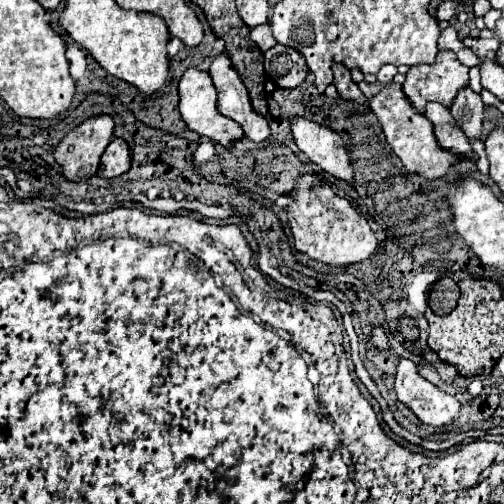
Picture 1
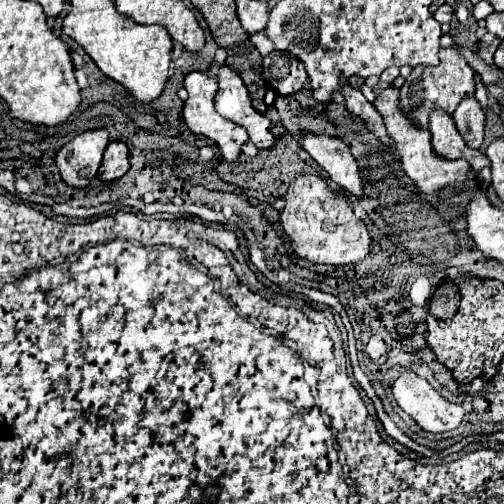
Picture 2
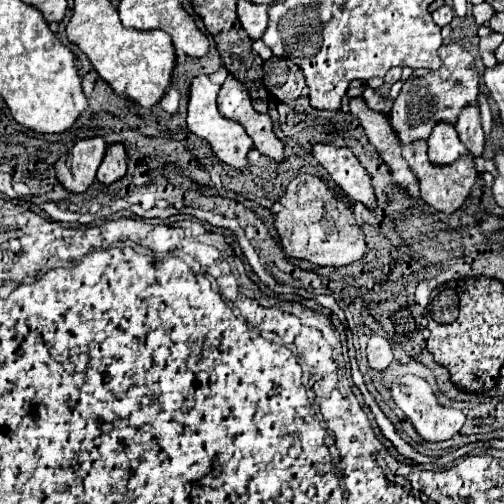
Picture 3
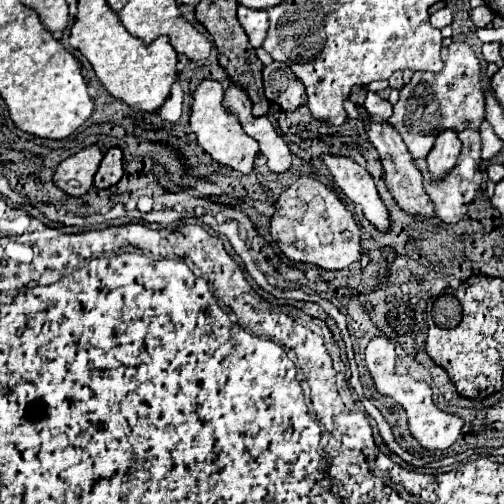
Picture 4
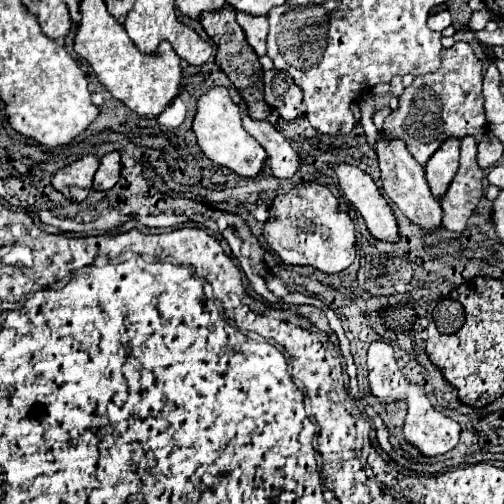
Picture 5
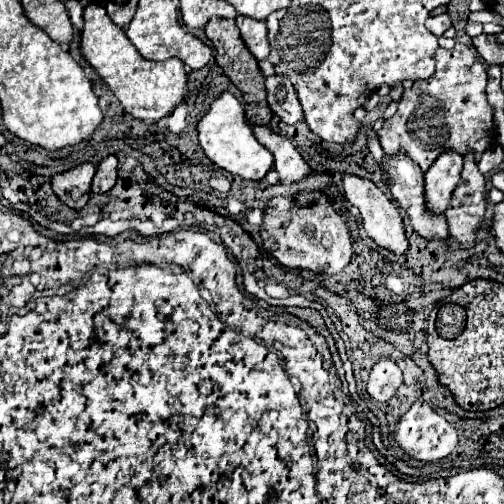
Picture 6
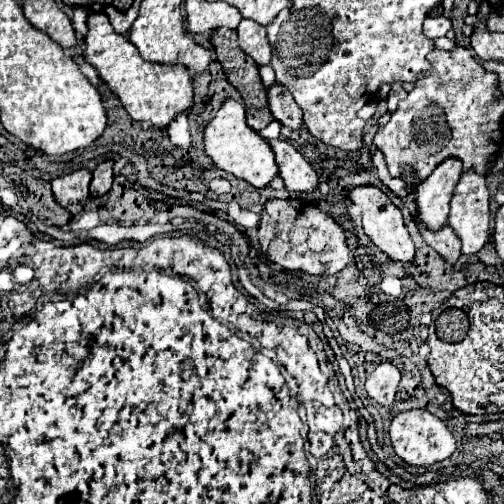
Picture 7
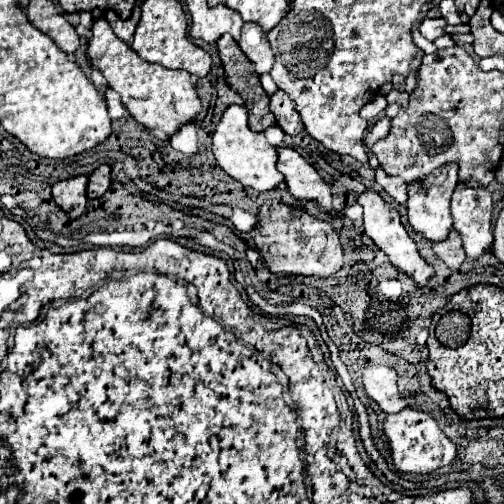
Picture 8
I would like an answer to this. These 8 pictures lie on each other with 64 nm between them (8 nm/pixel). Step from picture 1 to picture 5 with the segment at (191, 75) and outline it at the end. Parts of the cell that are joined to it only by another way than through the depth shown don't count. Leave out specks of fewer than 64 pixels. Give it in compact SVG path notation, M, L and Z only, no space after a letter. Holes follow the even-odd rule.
M212 86L206 94L202 94L196 100L196 116L192 130L198 138L198 146L202 152L218 166L230 168L232 172L240 176L256 176L264 162L266 162L266 152L264 148L242 128L240 122L240 108L234 104L228 88L224 86Z

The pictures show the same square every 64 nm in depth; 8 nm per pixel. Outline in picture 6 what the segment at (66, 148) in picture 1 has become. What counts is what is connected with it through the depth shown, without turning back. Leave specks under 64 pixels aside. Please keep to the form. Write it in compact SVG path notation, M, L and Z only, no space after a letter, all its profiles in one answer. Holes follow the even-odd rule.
M84 162L76 168L52 176L52 190L56 196L74 210L80 210L90 198L90 182L94 178L96 164Z

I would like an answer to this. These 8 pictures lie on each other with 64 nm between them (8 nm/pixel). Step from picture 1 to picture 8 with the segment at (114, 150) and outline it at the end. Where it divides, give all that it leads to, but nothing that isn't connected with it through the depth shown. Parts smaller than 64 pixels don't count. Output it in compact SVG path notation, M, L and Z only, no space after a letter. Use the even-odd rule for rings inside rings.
M102 164L98 166L92 174L90 174L90 182L88 182L88 198L100 198L112 184L112 178L110 178L110 166L108 164Z

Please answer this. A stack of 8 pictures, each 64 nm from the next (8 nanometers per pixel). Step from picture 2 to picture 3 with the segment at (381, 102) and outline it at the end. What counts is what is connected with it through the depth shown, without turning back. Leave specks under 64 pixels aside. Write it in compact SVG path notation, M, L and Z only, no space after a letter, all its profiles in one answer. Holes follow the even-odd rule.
M414 140L414 142L400 142L400 148L404 152L404 160L408 162L408 166L412 168L412 172L416 172L418 178L418 186L420 186L420 196L426 204L434 206L440 212L452 214L456 208L460 208L466 200L466 196L470 194L470 188L474 186L478 172L474 168L474 162L470 156L462 156L454 162L454 164L432 164L428 160L428 142L426 140Z

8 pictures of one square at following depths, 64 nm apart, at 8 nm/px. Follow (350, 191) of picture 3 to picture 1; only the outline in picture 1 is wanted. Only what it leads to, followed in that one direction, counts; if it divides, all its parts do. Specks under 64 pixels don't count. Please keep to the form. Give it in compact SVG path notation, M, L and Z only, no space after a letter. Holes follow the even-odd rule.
M304 116L290 118L290 130L300 152L304 152L314 164L318 164L322 170L336 178L352 182L350 158L338 132L328 126L310 122Z

